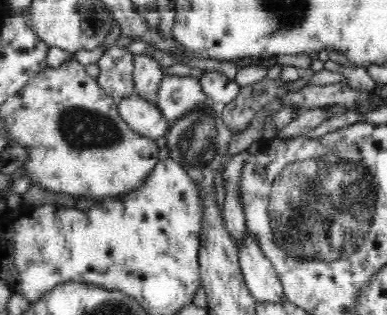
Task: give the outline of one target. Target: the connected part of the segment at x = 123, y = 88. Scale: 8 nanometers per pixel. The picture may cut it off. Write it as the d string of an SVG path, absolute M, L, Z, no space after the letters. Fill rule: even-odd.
M111 47L105 51L104 55L97 61L100 68L97 83L106 94L114 97L116 100L134 95L133 58L134 56L127 50L127 48Z

